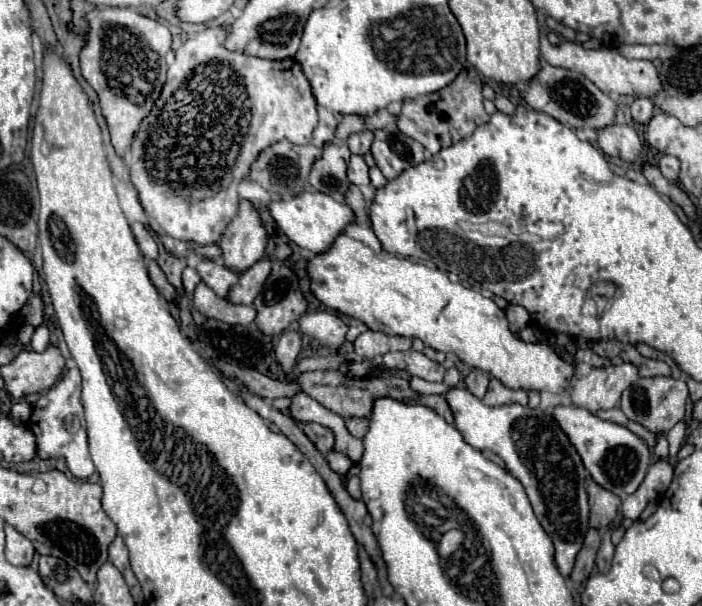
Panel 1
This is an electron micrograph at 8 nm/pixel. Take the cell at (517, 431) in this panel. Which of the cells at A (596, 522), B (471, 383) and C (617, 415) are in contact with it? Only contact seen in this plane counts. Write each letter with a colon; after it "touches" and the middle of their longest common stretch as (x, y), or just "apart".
A: touches (587, 500)
B: touches (470, 391)
C: apart

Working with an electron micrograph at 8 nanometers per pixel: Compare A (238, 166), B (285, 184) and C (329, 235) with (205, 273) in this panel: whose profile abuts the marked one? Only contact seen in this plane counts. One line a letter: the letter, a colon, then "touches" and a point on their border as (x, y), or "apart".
A: apart
B: apart
C: apart

